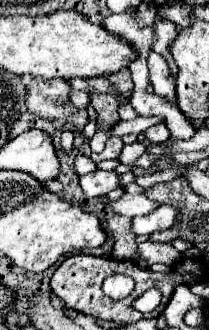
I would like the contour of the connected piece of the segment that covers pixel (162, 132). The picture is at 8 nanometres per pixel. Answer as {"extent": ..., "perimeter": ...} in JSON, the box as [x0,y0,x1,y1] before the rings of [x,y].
{"extent":[144,124,170,144],"perimeter":[[[156,124],[156,126],[148,128],[144,134],[146,134],[146,140],[150,144],[166,144],[168,136],[170,136],[170,132],[168,132],[168,128],[164,124]]]}

